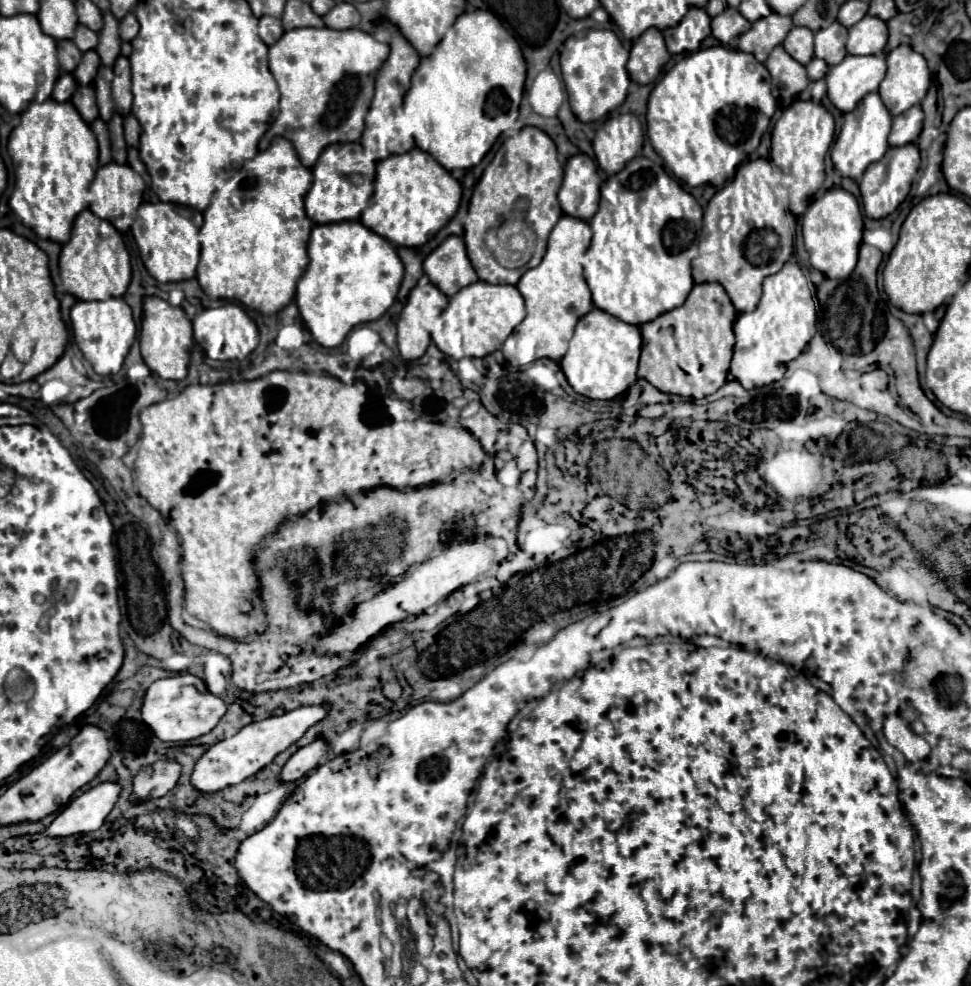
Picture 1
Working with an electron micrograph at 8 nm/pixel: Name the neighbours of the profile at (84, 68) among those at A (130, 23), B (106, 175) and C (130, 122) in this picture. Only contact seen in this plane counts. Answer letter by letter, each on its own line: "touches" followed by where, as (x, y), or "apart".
A: apart
B: apart
C: apart

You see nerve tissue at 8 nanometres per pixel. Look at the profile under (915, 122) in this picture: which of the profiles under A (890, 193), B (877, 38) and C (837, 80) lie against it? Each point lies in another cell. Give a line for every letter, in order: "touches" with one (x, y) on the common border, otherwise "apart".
A: touches (901, 145)
B: apart
C: apart

